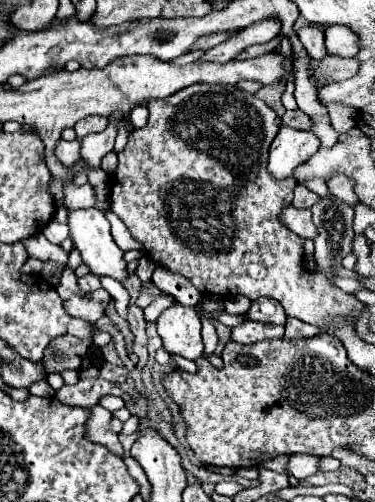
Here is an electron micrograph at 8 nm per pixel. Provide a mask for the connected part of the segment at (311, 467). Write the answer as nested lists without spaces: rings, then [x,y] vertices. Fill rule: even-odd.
[[[294,454],[294,456],[290,456],[288,470],[296,480],[304,480],[320,470],[320,458],[308,456],[308,454]]]

